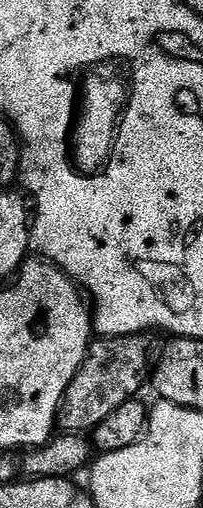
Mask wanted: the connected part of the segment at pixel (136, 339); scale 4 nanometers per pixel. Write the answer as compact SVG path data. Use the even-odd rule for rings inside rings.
M127 334L117 338L97 337L88 347L84 364L60 401L58 426L64 432L91 432L122 404L133 401L150 378L147 337Z

